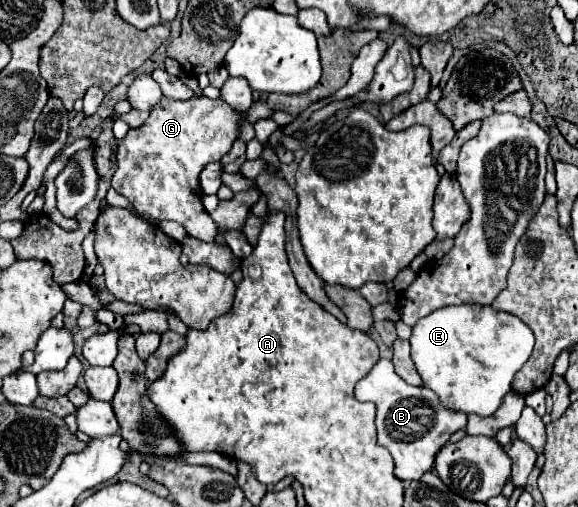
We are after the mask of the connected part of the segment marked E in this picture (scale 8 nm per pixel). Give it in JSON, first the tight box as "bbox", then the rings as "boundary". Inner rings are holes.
{"bbox":[410,305,534,417],"boundary":[[[450,305],[420,319],[412,327],[410,345],[424,387],[432,389],[444,407],[490,417],[512,391],[514,375],[528,361],[534,333],[516,315],[496,311],[490,305]]]}

